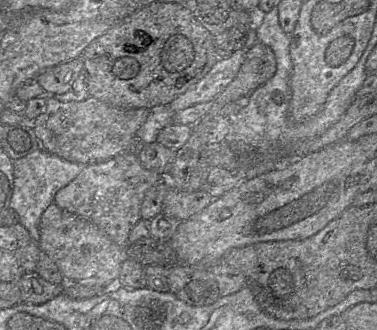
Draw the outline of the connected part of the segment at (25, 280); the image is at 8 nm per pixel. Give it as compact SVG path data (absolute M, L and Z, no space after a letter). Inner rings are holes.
M36 271L22 272L16 280L20 292L20 303L41 305L63 292L60 284L51 284Z

